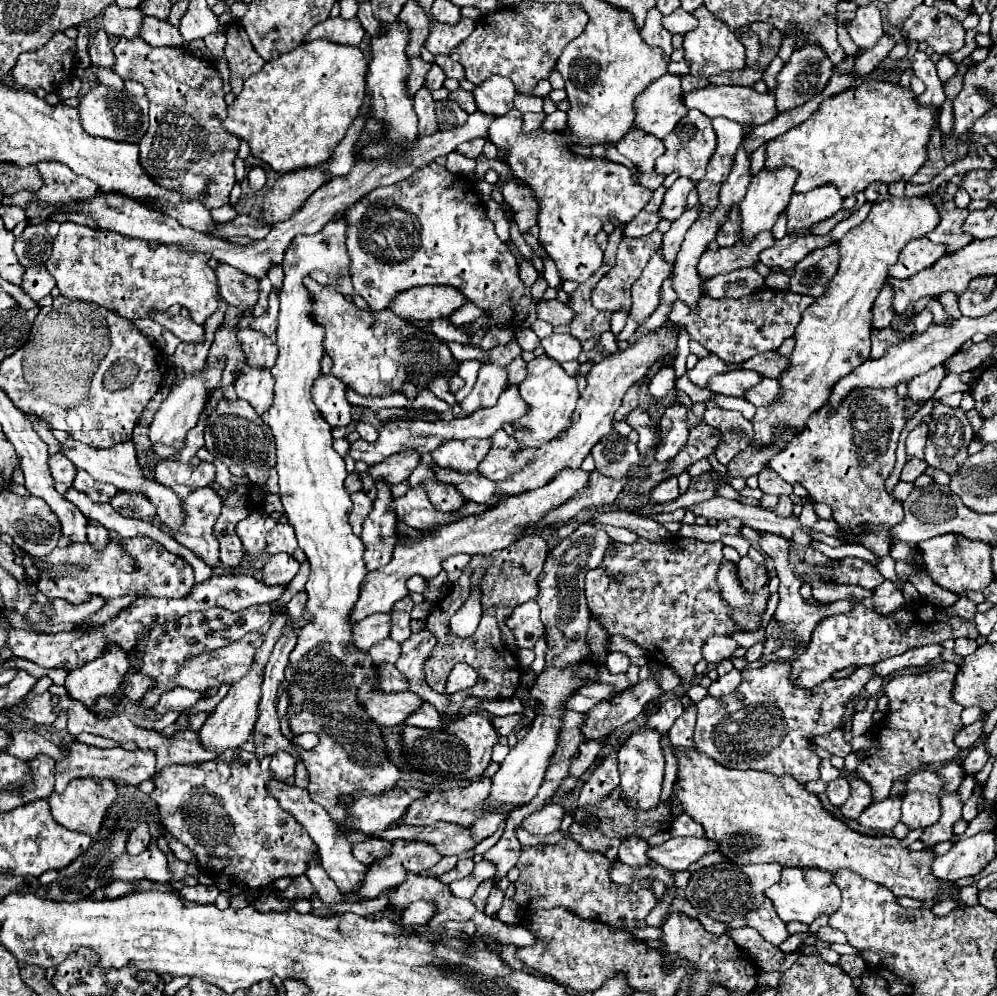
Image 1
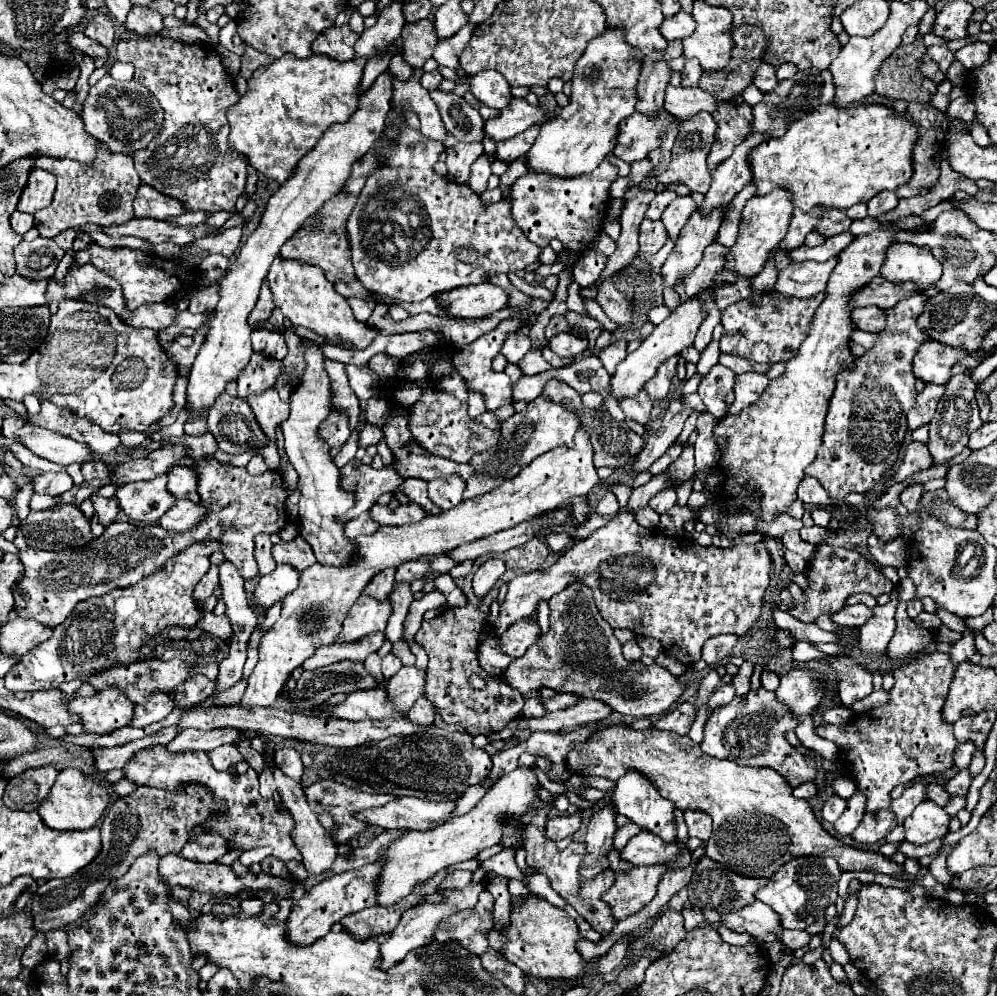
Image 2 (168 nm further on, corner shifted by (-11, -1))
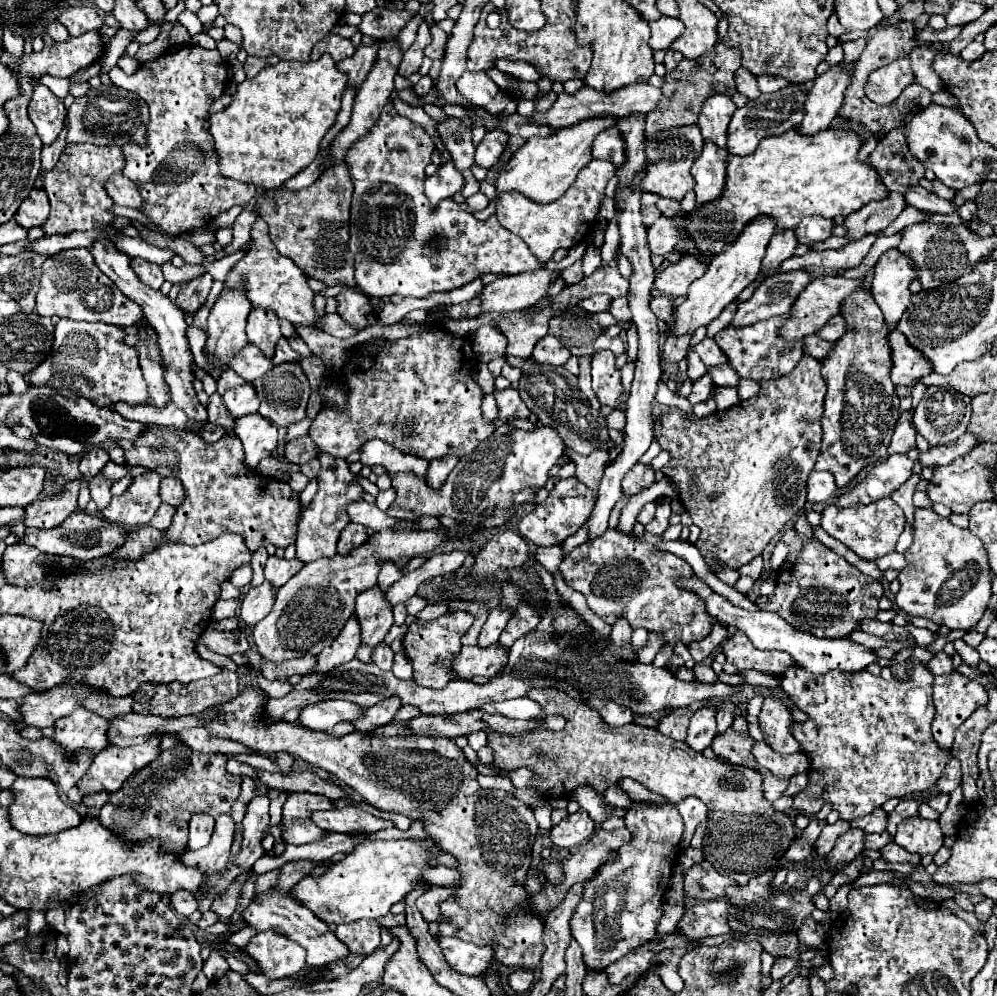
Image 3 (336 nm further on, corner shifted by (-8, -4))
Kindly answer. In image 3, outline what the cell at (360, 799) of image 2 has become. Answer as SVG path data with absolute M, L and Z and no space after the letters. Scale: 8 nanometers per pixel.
M291 792L285 806L283 806L283 820L281 820L281 838L285 844L309 844L325 836L325 830L317 828L309 816L315 810L333 808L331 800L311 792Z

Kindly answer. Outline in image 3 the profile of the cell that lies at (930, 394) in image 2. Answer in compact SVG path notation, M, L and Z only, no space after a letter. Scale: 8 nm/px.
M903 412L895 424L895 432L891 438L891 444L887 448L887 454L907 454L911 448L915 448L915 428L911 426L911 412Z

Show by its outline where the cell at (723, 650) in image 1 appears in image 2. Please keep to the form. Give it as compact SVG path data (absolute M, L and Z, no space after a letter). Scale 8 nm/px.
M720 635L720 637L712 637L712 641L704 643L702 649L702 659L708 665L718 665L720 661L724 661L726 657L730 657L732 647L738 643L738 637L732 635Z

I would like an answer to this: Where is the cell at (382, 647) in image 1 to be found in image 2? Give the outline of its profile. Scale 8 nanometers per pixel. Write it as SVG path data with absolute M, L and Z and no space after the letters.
M406 641L394 643L394 645L392 645L392 653L394 653L404 665L412 665L412 663L414 663L414 653L410 651L410 647L408 647Z

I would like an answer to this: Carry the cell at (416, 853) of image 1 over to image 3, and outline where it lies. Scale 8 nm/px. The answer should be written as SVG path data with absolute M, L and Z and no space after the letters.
M279 932L255 934L241 950L259 964L259 972L269 980L287 978L305 968L305 954L301 954L301 946L293 944Z

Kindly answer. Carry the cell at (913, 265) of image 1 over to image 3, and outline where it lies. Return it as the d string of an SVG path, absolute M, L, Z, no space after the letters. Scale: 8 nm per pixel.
M887 250L875 264L875 276L871 284L873 298L883 312L887 330L895 330L905 308L911 304L909 282L913 280L913 268L899 250Z

